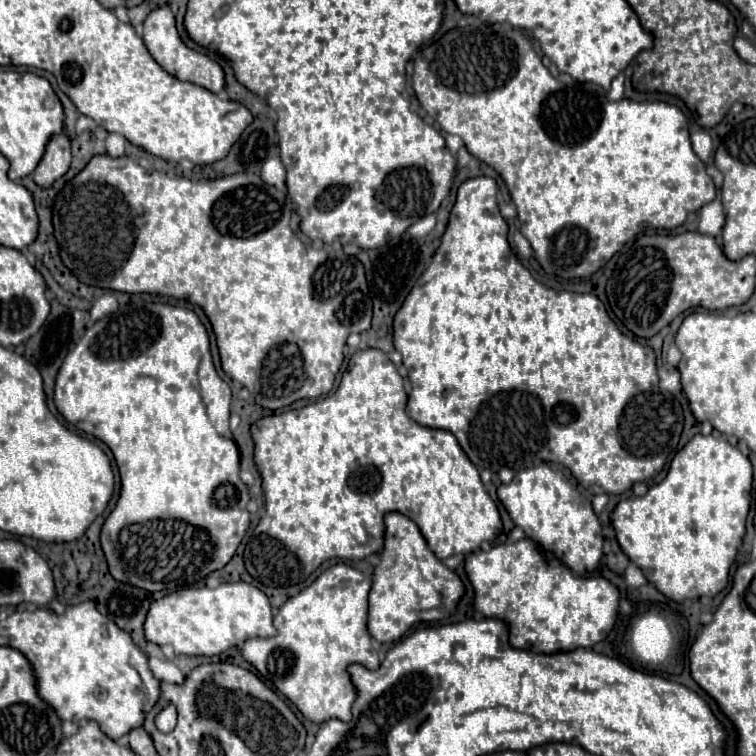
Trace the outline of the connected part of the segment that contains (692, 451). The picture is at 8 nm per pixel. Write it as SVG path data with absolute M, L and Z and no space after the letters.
M696 434L670 462L668 476L654 484L646 496L632 496L620 500L612 510L612 526L622 552L634 562L666 598L682 602L686 598L716 596L728 584L728 570L734 562L742 536L746 532L746 516L750 508L752 464L722 438Z

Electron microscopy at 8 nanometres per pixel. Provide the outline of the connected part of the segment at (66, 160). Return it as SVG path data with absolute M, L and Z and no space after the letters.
M60 132L50 138L46 152L40 164L34 170L34 182L40 186L50 186L60 178L70 166L70 138L66 132Z

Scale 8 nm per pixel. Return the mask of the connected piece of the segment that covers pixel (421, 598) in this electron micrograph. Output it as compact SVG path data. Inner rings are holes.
M400 512L384 516L384 548L372 572L368 596L368 632L378 642L400 640L416 622L436 622L450 616L464 594L460 578L446 568L426 546L418 526Z

